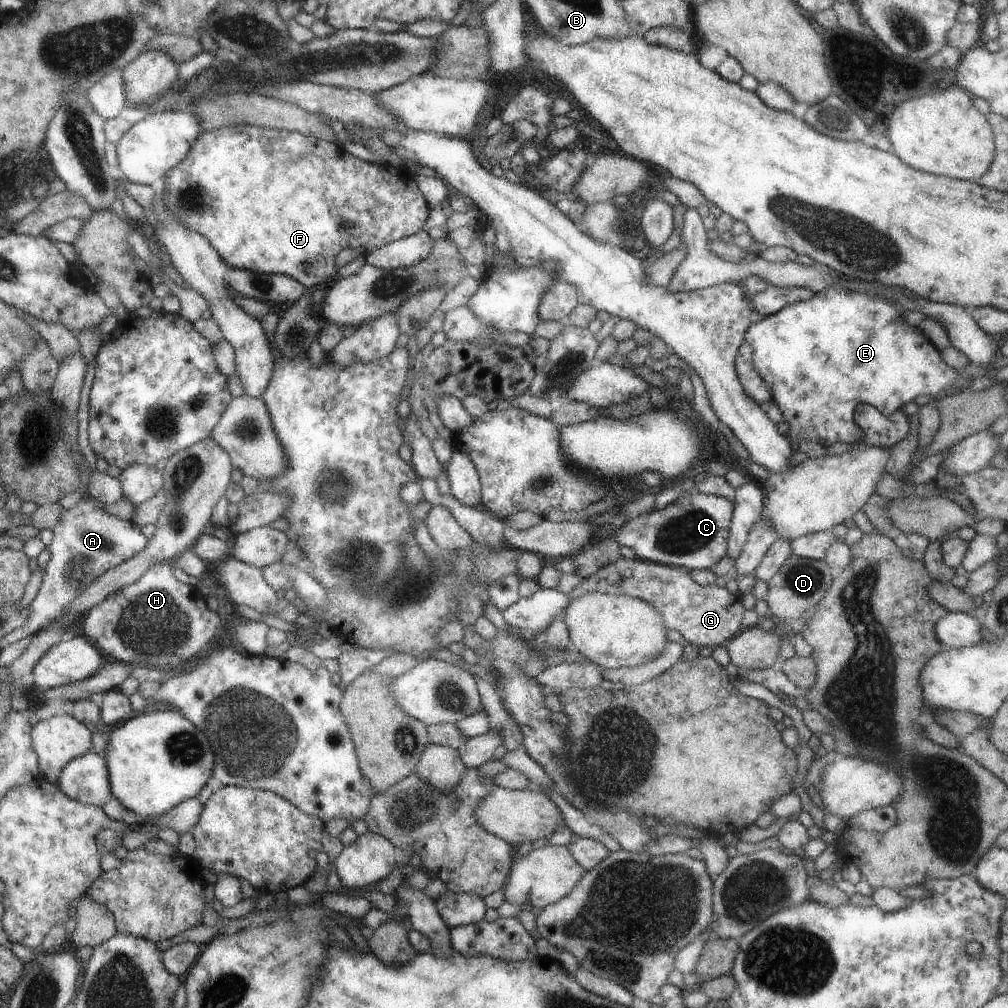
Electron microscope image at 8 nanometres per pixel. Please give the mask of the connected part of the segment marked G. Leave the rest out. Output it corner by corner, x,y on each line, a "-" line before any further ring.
620,556
616,562
584,577
567,595
573,599
592,591
628,595
645,600
662,615
663,623
668,630
680,632
688,643
696,644
698,647
715,648
723,645
743,630
741,620
745,609
740,600
741,596
734,596
726,587
719,587
716,584
698,585
686,568

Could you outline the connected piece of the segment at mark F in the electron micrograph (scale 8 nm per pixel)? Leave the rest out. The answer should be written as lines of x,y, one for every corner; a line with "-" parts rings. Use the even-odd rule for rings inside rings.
230,125
219,129
204,131
196,137
189,153
173,166
164,180
160,180
165,207
171,217
178,219
188,230
201,234
224,259
229,268
246,269
255,273
283,274
295,278
306,288
311,288
320,282
333,281
337,276
334,260
344,248
362,249
365,254
384,246
389,242
409,237
422,230
430,208
420,192
414,173
399,163
376,164
364,161
338,148
336,144
310,135
303,135
286,129
271,129
258,125

